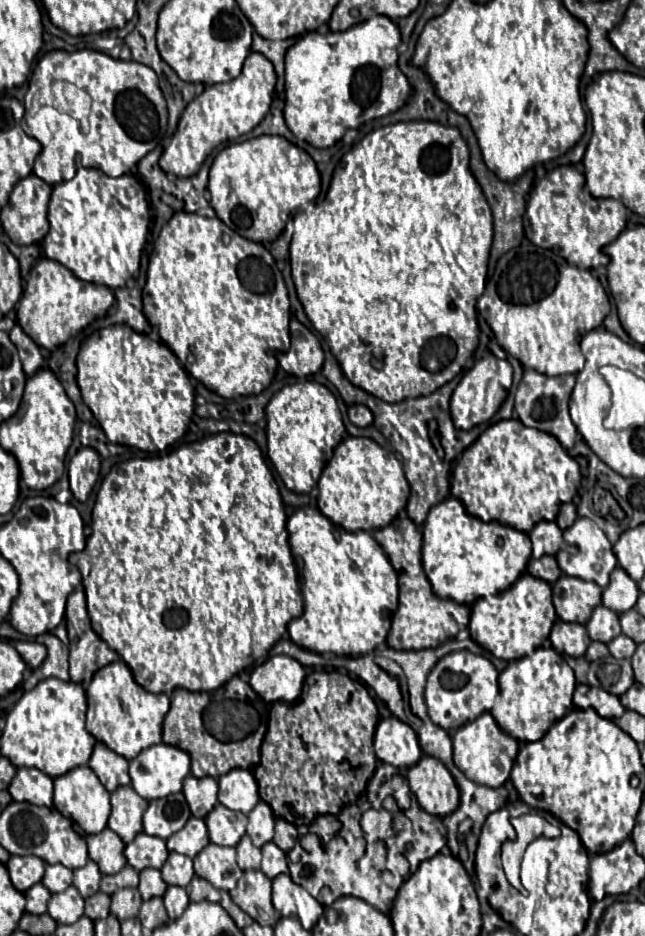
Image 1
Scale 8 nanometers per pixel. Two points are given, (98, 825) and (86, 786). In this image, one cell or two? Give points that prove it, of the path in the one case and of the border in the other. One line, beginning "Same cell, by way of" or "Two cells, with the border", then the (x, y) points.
Same cell, by way of (98, 824)

